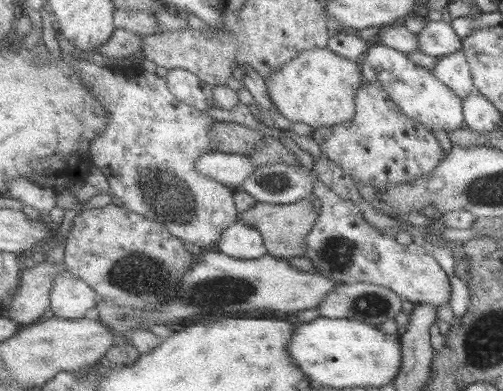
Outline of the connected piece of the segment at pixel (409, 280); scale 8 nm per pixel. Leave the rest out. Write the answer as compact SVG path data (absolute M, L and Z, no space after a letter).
M318 180L314 183L314 194L321 201L318 222L307 236L308 250L304 257L310 259L315 272L327 275L334 282L358 283L366 282L376 286L383 286L397 294L403 300L409 300L413 304L426 303L429 305L441 305L448 302L450 285L446 274L436 263L432 256L428 256L422 245L408 244L402 246L395 242L394 238L386 235L386 232L378 230L362 215L359 206L348 199L340 198L326 184Z

